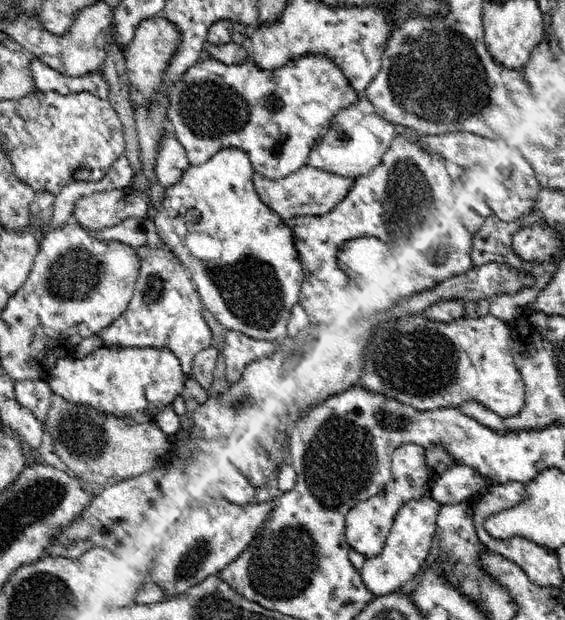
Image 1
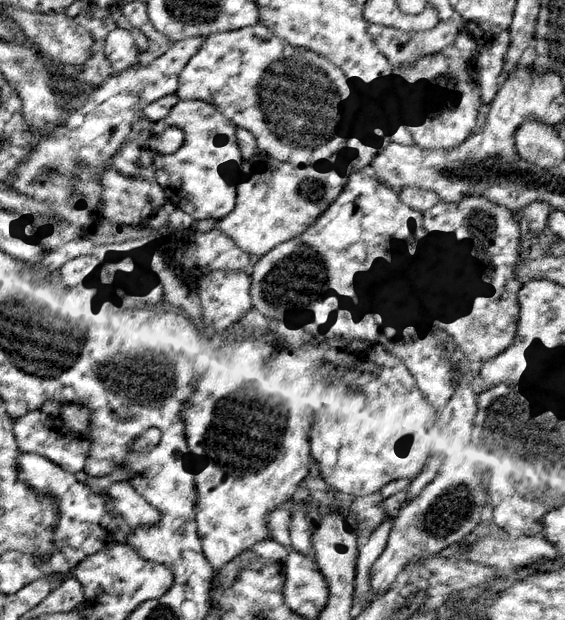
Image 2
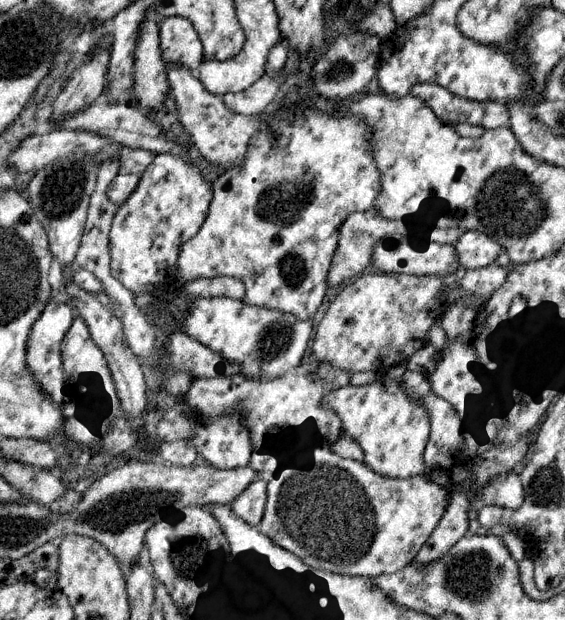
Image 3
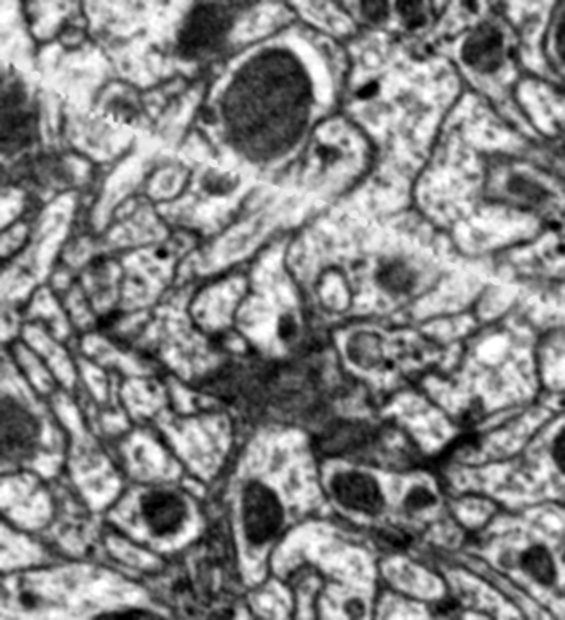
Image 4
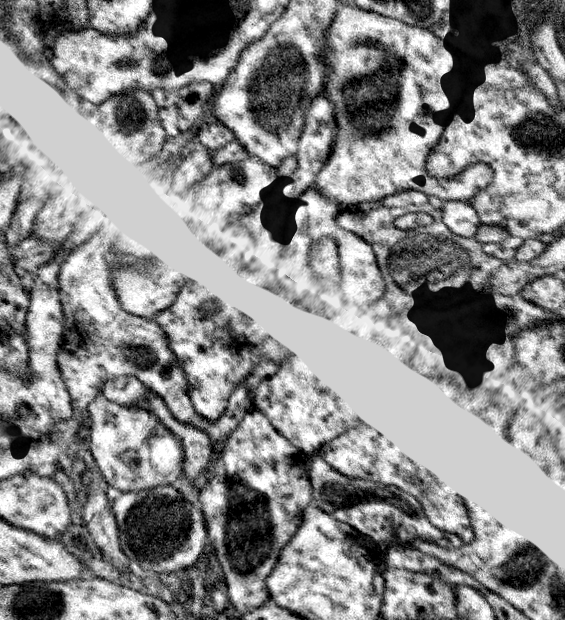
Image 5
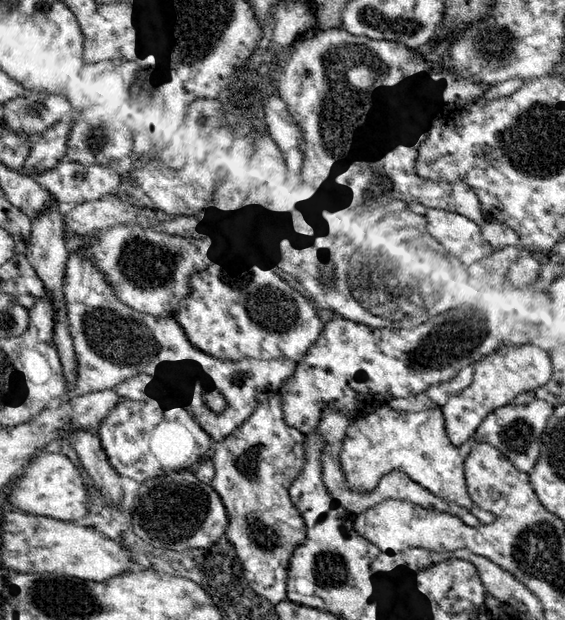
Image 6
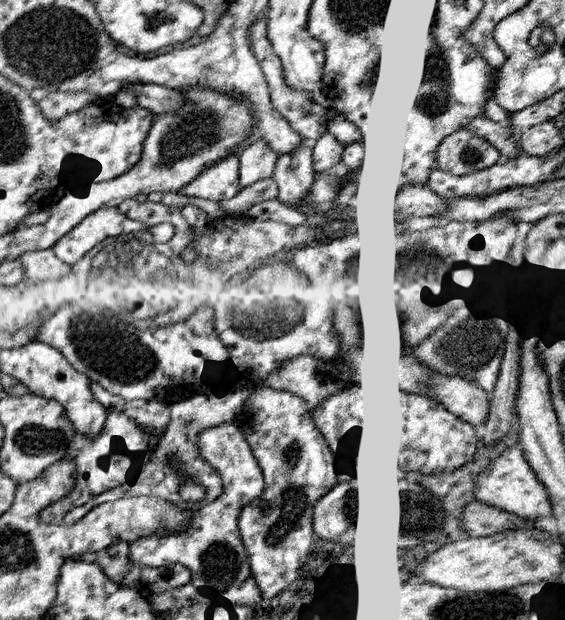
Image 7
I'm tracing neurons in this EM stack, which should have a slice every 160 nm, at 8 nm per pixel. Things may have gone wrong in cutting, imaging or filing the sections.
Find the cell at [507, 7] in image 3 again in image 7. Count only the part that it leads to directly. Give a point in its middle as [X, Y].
[15, 577]

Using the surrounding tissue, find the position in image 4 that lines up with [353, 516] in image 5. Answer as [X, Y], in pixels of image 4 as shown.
[356, 508]

